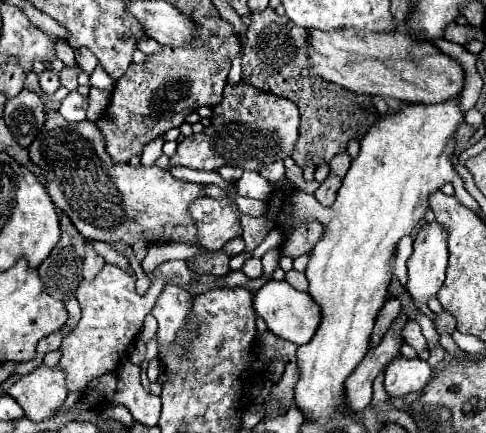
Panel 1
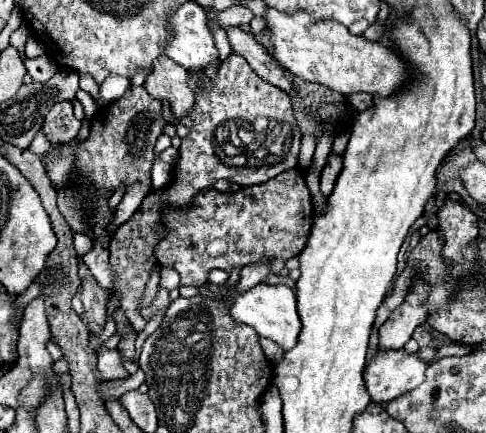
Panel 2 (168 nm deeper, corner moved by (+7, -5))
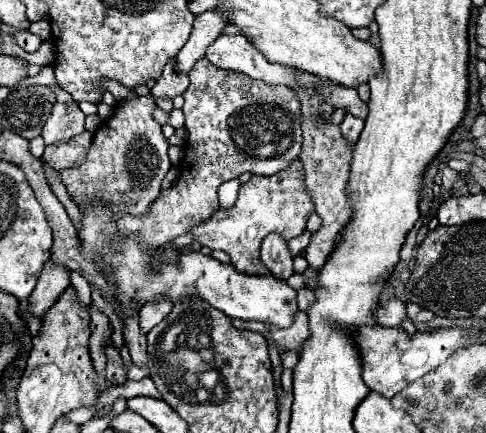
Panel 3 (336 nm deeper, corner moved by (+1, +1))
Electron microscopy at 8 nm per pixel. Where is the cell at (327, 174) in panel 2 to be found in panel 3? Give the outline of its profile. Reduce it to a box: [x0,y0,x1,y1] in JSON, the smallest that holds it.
[341,114,363,142]

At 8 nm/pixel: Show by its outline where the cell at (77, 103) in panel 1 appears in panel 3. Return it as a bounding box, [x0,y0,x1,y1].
[43,104,85,144]

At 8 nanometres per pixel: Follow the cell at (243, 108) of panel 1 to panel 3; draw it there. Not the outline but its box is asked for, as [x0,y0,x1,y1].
[117,58,301,250]

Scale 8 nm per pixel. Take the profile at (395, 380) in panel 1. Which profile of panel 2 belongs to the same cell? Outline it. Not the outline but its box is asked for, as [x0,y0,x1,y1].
[365,350,427,404]

